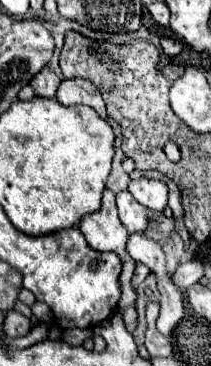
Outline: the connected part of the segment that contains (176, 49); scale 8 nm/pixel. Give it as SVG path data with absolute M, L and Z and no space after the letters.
M163 37L163 39L161 39L161 49L163 49L163 53L167 53L169 57L175 57L177 53L181 53L183 43L181 43L179 39L173 39L173 37Z

